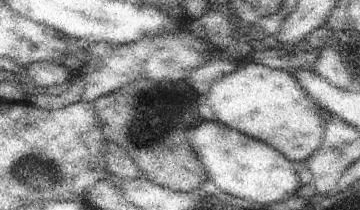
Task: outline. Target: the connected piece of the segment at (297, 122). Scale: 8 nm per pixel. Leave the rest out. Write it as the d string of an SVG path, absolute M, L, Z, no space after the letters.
M247 61L216 81L205 102L220 123L271 145L295 163L308 159L322 145L326 124L323 112L287 70Z

